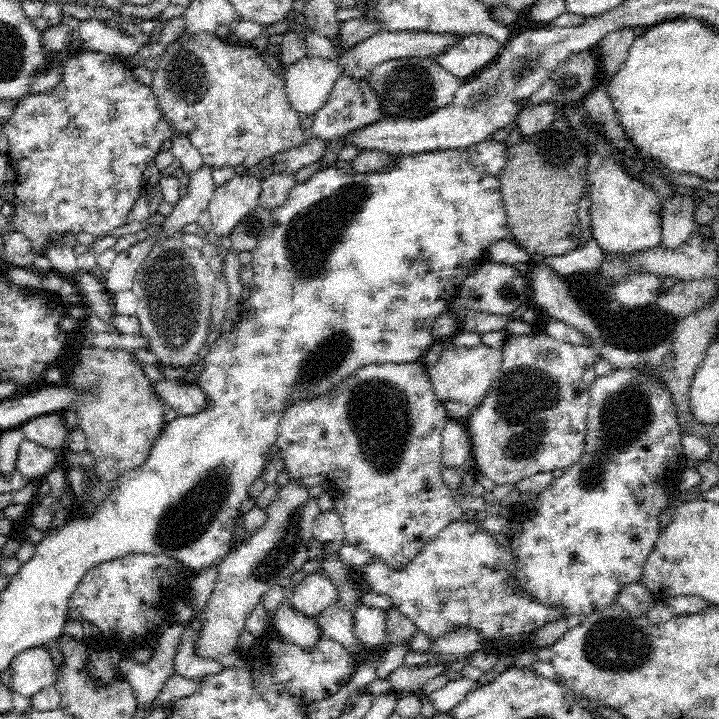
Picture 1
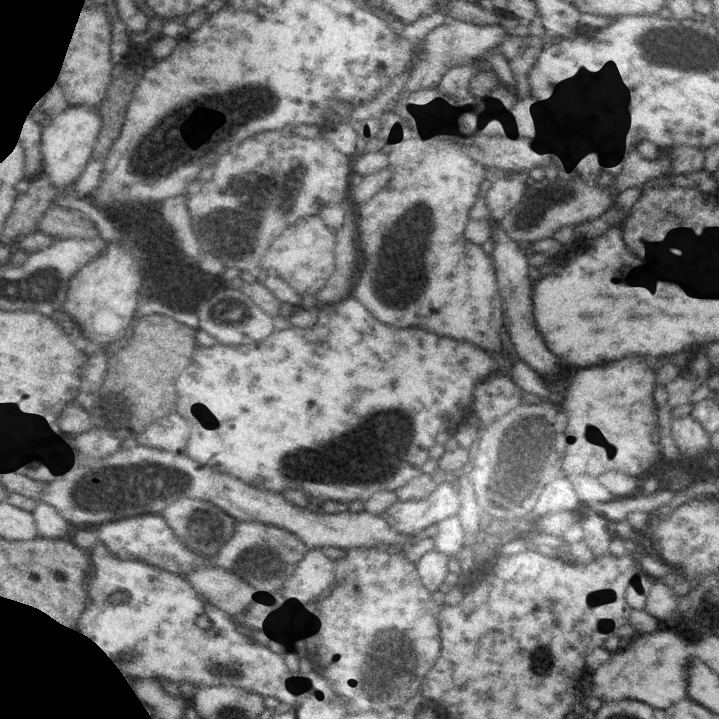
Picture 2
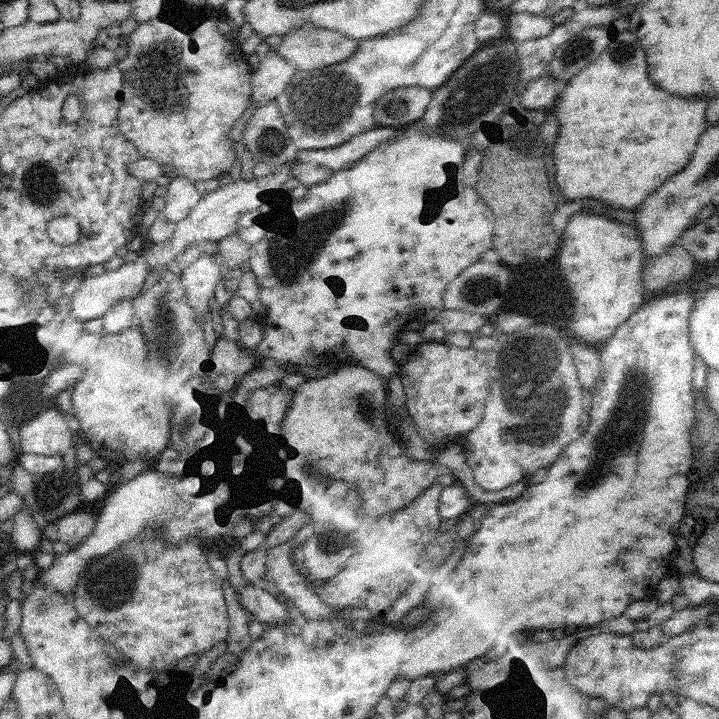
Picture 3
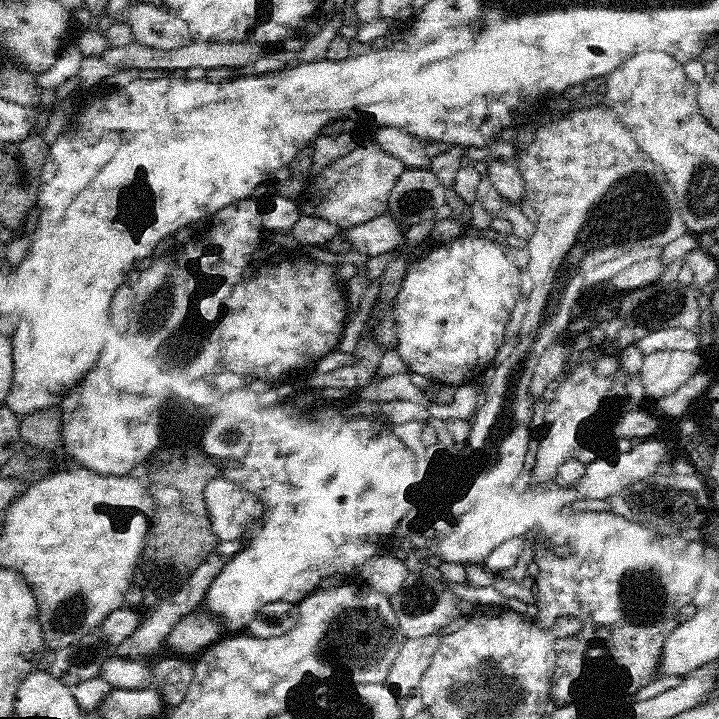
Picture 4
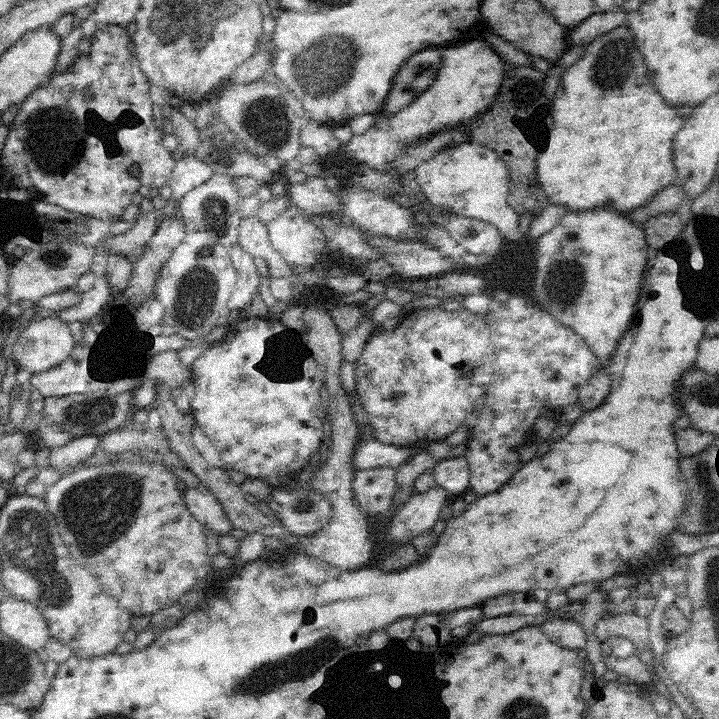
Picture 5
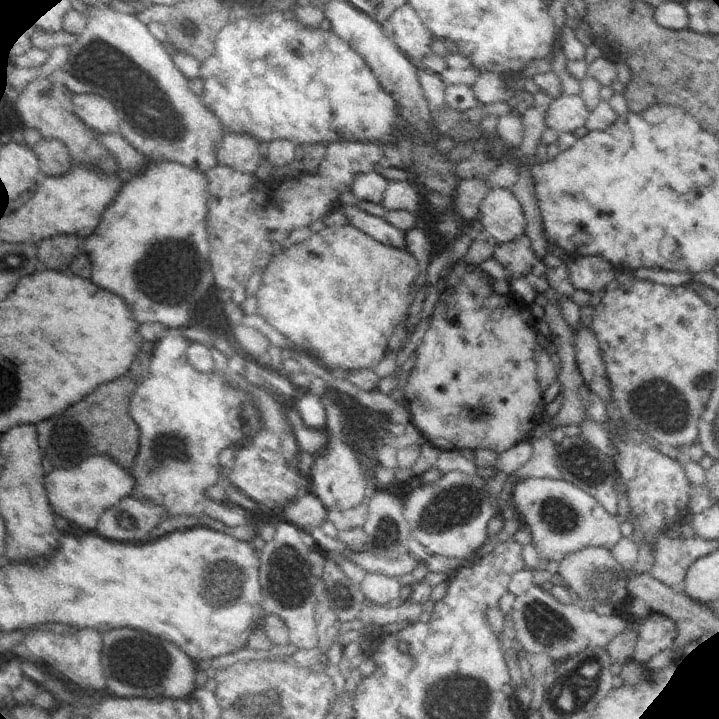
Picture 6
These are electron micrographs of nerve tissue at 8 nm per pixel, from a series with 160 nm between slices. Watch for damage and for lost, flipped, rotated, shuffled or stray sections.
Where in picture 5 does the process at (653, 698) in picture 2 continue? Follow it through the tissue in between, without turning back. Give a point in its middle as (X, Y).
(29, 64)

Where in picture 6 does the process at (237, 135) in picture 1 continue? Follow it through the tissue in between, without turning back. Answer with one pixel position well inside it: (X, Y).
(271, 712)

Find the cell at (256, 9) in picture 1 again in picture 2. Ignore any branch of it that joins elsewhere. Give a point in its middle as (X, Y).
(140, 619)

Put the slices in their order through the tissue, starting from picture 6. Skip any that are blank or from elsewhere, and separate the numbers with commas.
6, 5, 4, 3, 2, 1

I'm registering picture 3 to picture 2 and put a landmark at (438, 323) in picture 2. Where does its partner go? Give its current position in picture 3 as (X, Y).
(309, 401)

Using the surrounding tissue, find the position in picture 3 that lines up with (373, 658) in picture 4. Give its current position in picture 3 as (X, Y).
(295, 86)

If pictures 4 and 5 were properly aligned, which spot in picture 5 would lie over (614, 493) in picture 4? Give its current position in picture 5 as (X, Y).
(83, 232)

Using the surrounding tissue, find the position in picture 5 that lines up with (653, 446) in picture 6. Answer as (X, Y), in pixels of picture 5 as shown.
(80, 468)

